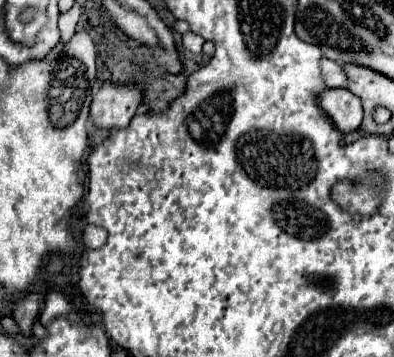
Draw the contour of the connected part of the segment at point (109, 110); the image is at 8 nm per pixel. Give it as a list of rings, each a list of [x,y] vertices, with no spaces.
[[[106,82],[92,100],[90,116],[98,128],[126,128],[142,104],[144,90],[136,84]]]

